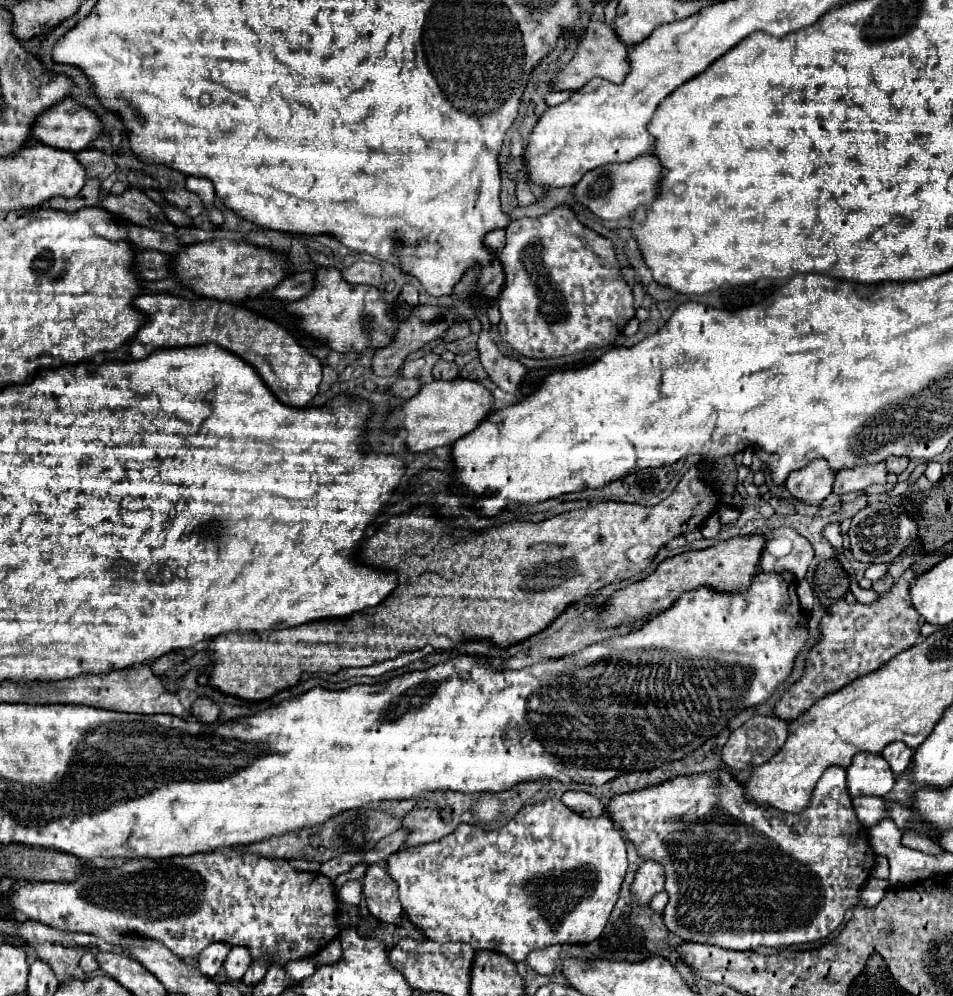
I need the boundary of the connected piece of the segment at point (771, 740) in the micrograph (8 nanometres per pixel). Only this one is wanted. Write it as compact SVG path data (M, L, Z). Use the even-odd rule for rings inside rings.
M752 716L748 722L744 722L738 730L734 730L728 738L728 742L722 748L722 762L738 772L738 770L746 770L750 766L760 766L764 762L768 762L786 742L788 738L788 724L776 716Z

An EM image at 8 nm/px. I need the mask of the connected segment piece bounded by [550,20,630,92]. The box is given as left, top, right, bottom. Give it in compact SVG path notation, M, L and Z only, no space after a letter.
M592 20L588 24L588 28L586 28L584 38L578 42L574 58L558 70L558 78L550 86L554 90L558 90L558 92L562 92L562 90L578 90L586 82L590 82L594 76L604 78L604 80L614 82L614 84L620 84L626 78L628 70L630 70L630 64L626 60L626 52L628 52L628 46L618 40L618 36L614 34L612 26Z

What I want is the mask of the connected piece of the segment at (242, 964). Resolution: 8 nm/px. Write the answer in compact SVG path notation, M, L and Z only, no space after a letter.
M232 948L224 960L224 970L226 970L226 978L228 980L240 980L246 972L246 968L250 966L250 956L248 952L244 952L244 948Z

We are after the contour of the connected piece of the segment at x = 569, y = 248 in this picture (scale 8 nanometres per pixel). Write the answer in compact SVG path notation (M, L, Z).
M566 206L540 218L516 220L510 228L512 236L506 236L510 244L506 242L504 250L498 254L506 272L506 284L498 296L498 308L502 314L498 322L500 336L514 350L530 358L556 358L610 346L622 332L622 324L626 326L626 322L634 318L634 298L630 286L618 276L620 266L612 242L582 226Z

